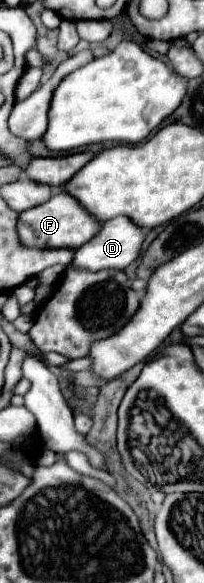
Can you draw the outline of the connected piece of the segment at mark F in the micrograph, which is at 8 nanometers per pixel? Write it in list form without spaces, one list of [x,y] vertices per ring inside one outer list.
[[[66,193],[52,195],[50,201],[28,209],[20,213],[18,217],[18,237],[22,239],[24,247],[66,247],[66,249],[76,249],[82,243],[90,241],[92,235],[96,235],[100,223],[90,217],[76,199],[72,199]]]

